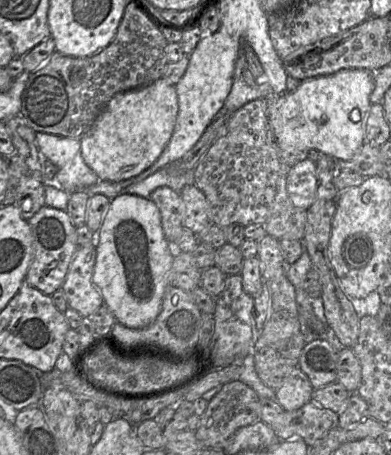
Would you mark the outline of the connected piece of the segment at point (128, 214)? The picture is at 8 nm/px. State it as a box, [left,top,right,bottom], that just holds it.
[92,193,176,329]

